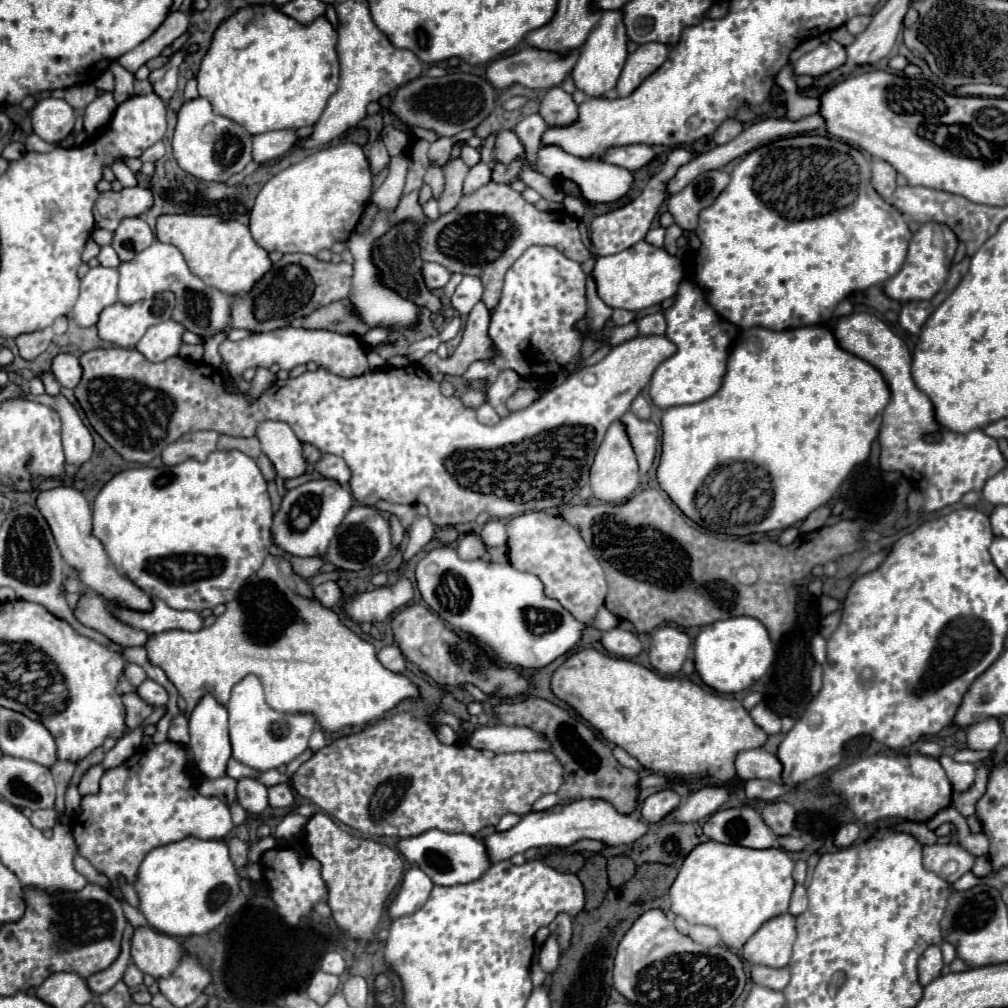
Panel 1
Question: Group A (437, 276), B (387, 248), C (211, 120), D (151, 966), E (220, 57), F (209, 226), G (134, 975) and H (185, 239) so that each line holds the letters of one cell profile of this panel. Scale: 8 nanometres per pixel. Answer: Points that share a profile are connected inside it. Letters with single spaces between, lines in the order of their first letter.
A
B
C
D
E
F H
G

